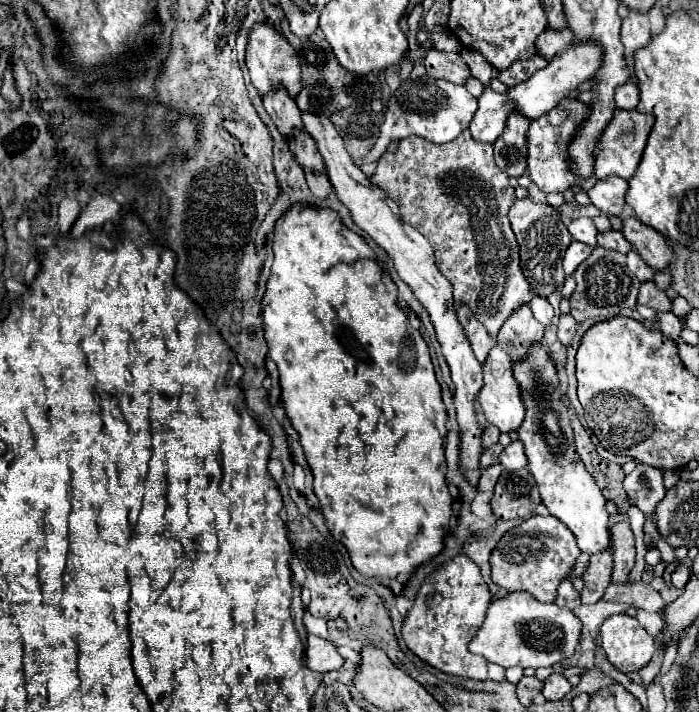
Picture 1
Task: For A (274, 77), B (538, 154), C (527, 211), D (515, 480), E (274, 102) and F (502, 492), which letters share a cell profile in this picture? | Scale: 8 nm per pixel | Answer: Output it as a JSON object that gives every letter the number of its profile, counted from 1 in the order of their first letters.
{"A":1,"B":2,"C":3,"D":4,"E":5,"F":4}

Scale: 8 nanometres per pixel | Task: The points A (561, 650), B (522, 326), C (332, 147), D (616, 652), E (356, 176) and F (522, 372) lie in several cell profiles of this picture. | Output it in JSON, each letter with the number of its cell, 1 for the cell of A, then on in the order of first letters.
{"A":1,"B":2,"C":3,"D":4,"E":3,"F":5}

